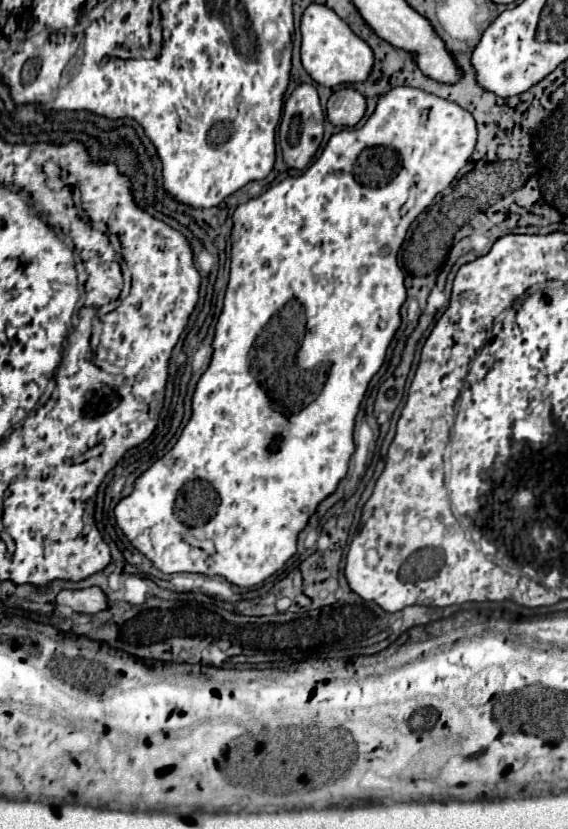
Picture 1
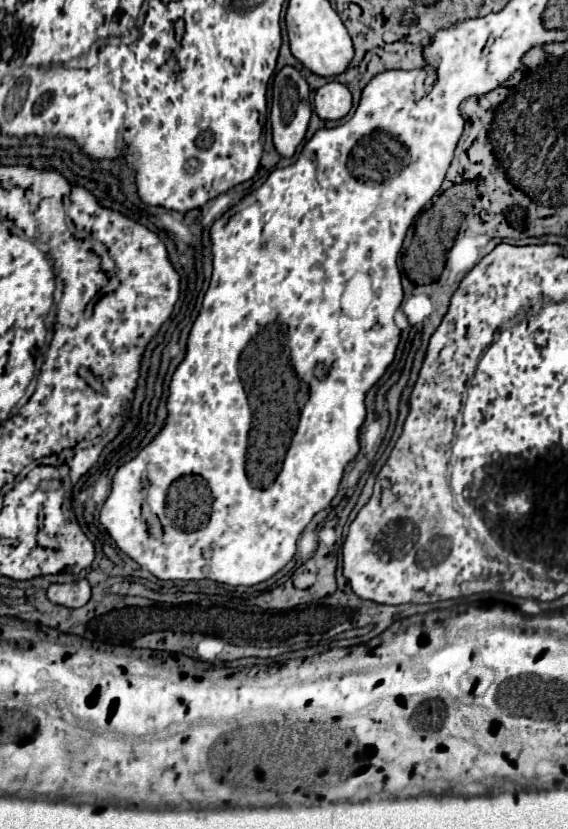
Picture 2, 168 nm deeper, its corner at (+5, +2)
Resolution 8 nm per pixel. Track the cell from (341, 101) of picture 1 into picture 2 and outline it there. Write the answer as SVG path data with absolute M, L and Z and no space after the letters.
M330 81L316 91L314 111L320 119L336 121L346 117L350 109L352 109L352 95L346 85L338 81Z

